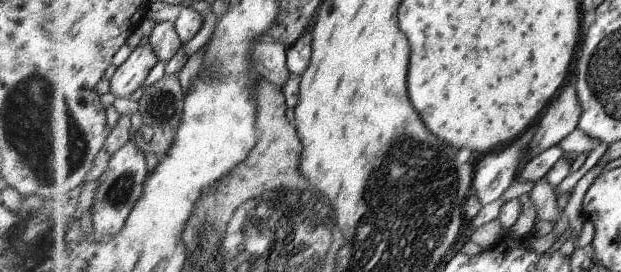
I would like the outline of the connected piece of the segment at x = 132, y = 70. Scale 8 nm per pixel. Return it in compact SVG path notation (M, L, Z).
M150 43L138 45L116 72L111 83L111 92L122 99L139 97L158 61L158 54Z

